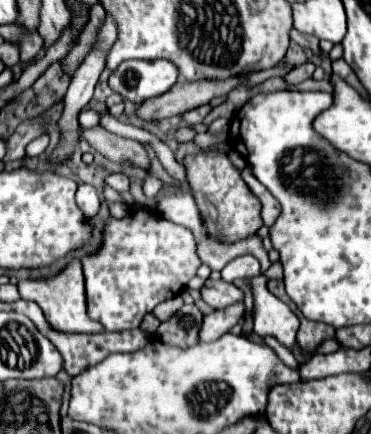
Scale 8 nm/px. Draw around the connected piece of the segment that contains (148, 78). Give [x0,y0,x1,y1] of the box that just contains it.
[109,60,179,104]

